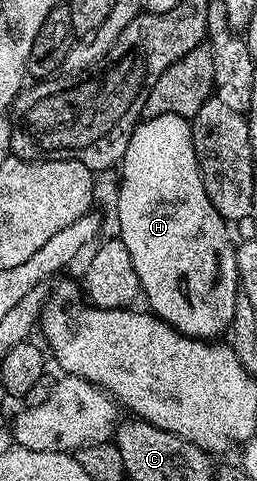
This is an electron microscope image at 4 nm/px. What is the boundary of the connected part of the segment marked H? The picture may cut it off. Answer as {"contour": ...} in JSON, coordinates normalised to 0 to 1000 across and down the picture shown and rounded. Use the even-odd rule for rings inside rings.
{"contour":[[[607,239],[541,249],[521,279],[498,289],[498,306],[482,314],[467,337],[475,351],[475,378],[459,385],[459,484],[455,491],[482,505],[498,530],[521,549],[521,561],[537,572],[549,607],[560,611],[560,626],[576,632],[580,649],[603,659],[650,667],[665,680],[700,686],[724,701],[778,701],[790,705],[848,705],[864,690],[872,694],[899,682],[907,651],[918,647],[918,622],[934,611],[934,586],[926,582],[926,549],[918,547],[918,509],[895,503],[887,462],[864,453],[825,430],[825,414],[794,397],[786,378],[786,353],[763,331],[755,312],[755,283],[739,270],[743,254],[700,239]]]}

